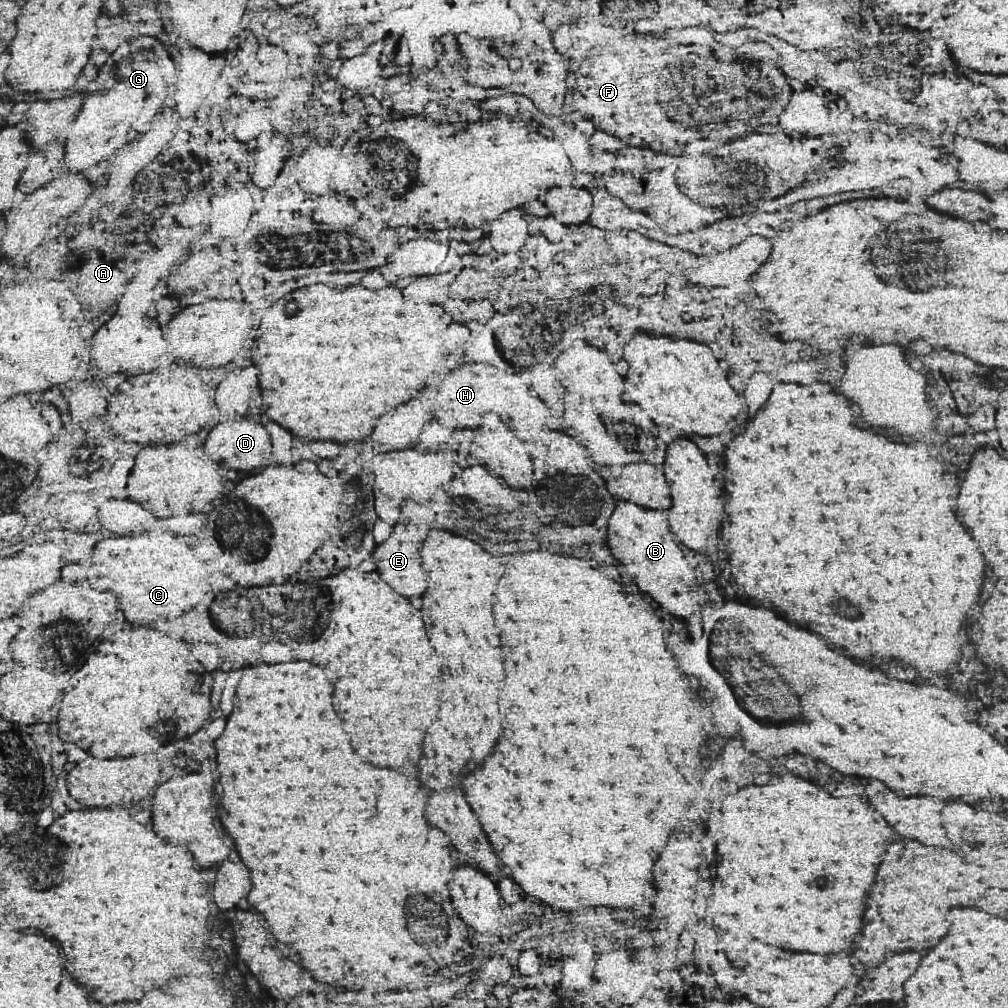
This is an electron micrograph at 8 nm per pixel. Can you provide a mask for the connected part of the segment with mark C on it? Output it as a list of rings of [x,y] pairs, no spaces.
[[[141,534],[141,536],[117,536],[111,540],[101,540],[93,554],[93,564],[89,566],[89,582],[97,590],[111,590],[119,596],[121,608],[127,618],[137,624],[153,624],[173,616],[183,616],[185,612],[201,606],[209,592],[209,570],[199,562],[193,550],[177,536],[165,534]]]

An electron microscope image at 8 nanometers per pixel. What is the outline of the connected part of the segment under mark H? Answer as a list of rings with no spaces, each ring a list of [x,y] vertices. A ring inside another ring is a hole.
[[[465,362],[463,366],[455,368],[441,384],[435,394],[435,418],[449,430],[469,428],[479,430],[483,418],[493,414],[499,418],[505,428],[517,436],[521,442],[535,442],[547,418],[547,408],[543,402],[529,396],[527,386],[523,384],[521,376],[507,372],[499,366],[481,364],[481,362]]]

